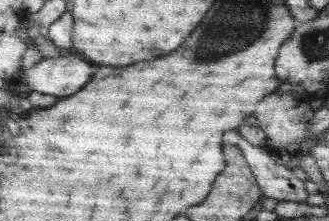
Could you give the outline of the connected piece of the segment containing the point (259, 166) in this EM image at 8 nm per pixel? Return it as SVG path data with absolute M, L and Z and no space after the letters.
M239 140L237 144L251 170L255 172L255 178L265 194L265 198L273 198L279 204L281 202L301 202L305 204L305 200L309 198L309 192L305 190L305 180L301 180L295 170L279 158L275 158L273 154L267 152L267 148L255 146L249 140Z

